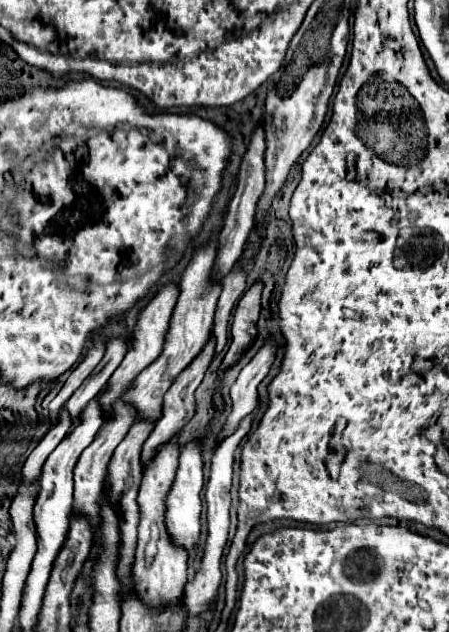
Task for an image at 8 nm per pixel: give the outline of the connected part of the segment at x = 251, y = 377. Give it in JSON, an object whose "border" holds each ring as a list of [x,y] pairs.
{"border":[[[265,343],[259,353],[251,359],[247,367],[239,373],[235,385],[231,387],[231,413],[225,419],[219,437],[217,437],[217,447],[221,441],[229,435],[235,433],[239,423],[255,411],[257,407],[257,385],[263,381],[263,377],[269,373],[269,367],[275,359],[275,347],[271,343]]]}

